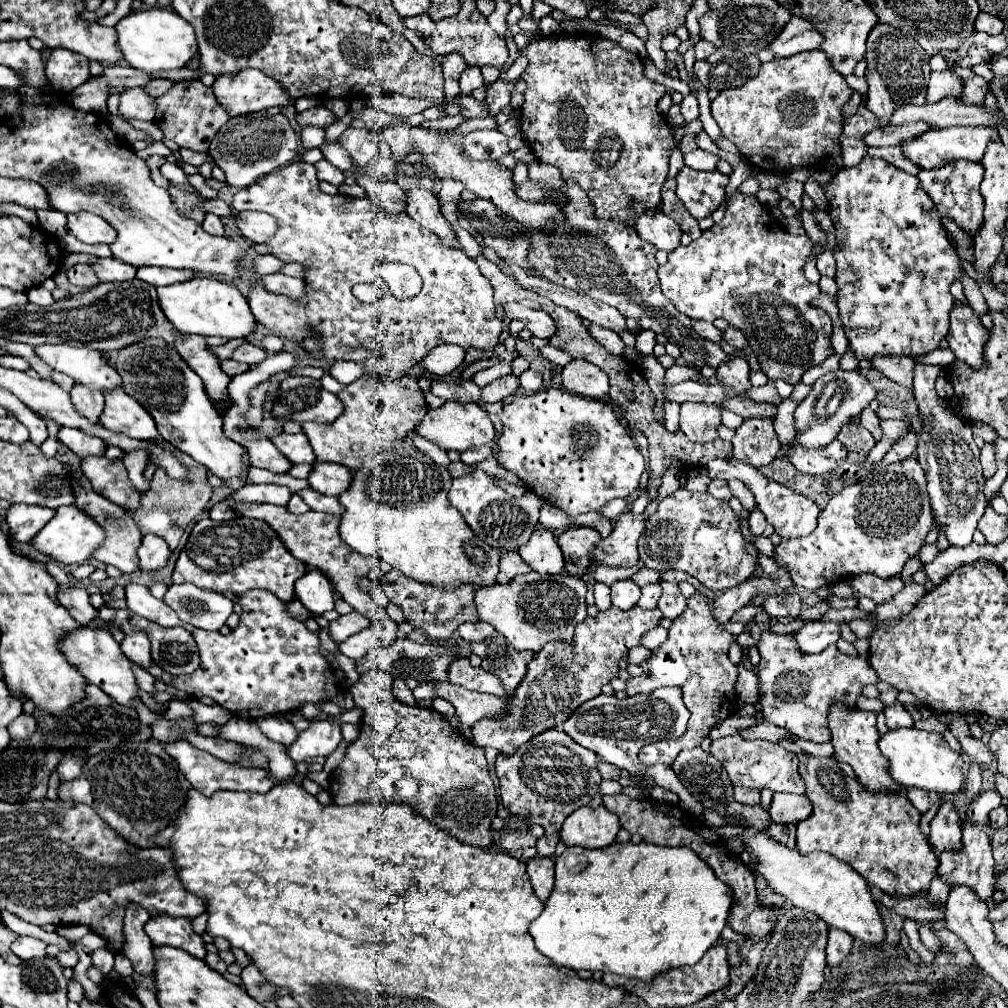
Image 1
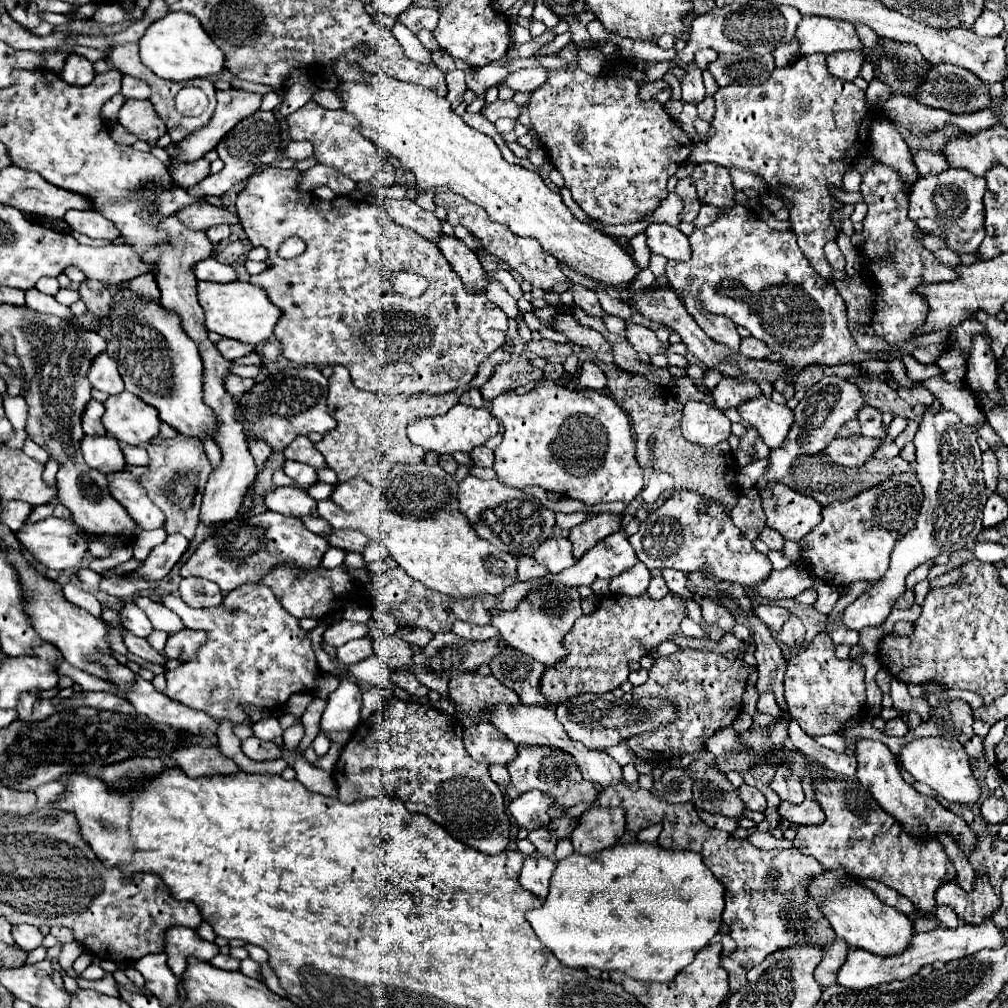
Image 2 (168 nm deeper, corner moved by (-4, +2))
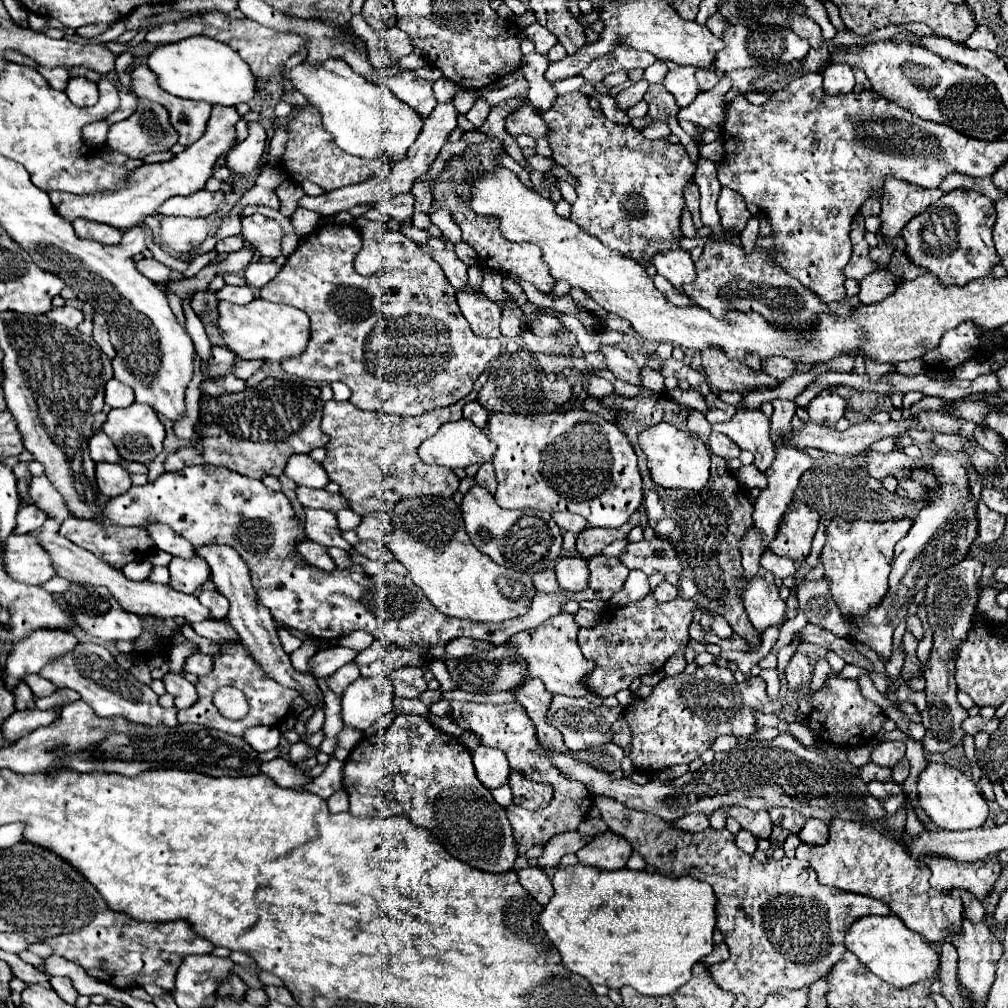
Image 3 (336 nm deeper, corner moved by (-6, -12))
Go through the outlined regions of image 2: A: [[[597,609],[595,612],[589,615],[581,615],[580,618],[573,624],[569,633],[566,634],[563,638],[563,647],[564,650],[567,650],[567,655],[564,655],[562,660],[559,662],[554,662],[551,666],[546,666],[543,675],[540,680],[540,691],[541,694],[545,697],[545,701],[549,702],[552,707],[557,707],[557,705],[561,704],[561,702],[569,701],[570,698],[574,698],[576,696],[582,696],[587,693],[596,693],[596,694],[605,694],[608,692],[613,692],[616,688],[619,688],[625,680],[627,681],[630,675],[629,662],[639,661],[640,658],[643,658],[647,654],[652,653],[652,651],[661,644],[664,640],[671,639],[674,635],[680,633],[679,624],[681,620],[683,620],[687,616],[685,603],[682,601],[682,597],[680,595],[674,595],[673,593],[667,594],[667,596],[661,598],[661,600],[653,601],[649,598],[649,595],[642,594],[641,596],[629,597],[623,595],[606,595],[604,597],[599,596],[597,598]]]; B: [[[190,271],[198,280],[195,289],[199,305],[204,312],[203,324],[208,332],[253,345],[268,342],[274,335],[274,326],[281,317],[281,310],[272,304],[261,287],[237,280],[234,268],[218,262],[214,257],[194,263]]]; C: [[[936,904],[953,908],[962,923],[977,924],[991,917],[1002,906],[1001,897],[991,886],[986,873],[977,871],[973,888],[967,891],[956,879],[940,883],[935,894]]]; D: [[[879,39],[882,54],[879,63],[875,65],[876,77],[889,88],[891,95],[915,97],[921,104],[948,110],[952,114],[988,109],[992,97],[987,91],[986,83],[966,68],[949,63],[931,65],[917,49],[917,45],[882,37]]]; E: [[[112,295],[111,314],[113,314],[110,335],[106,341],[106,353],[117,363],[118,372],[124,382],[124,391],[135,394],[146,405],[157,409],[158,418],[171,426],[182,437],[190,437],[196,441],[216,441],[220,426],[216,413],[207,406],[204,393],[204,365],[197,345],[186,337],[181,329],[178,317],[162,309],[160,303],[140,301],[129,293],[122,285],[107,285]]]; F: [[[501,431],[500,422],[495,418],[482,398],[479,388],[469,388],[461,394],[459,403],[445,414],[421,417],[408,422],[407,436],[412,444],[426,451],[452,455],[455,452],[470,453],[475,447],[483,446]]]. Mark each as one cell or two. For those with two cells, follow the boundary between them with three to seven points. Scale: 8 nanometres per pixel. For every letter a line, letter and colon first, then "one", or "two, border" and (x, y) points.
A: one
B: two, border (236, 280), (220, 282), (200, 279), (198, 281)
C: one
D: two, border (932, 65), (928, 69), (919, 91), (913, 96)
E: one
F: two, border (459, 403), (465, 403), (472, 407), (486, 405)

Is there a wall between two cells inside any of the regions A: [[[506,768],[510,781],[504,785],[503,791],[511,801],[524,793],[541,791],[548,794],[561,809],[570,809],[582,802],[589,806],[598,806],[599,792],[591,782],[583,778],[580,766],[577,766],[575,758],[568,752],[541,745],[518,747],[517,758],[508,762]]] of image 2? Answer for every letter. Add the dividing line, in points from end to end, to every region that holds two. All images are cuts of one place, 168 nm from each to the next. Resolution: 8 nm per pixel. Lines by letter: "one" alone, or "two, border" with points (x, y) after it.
A: one

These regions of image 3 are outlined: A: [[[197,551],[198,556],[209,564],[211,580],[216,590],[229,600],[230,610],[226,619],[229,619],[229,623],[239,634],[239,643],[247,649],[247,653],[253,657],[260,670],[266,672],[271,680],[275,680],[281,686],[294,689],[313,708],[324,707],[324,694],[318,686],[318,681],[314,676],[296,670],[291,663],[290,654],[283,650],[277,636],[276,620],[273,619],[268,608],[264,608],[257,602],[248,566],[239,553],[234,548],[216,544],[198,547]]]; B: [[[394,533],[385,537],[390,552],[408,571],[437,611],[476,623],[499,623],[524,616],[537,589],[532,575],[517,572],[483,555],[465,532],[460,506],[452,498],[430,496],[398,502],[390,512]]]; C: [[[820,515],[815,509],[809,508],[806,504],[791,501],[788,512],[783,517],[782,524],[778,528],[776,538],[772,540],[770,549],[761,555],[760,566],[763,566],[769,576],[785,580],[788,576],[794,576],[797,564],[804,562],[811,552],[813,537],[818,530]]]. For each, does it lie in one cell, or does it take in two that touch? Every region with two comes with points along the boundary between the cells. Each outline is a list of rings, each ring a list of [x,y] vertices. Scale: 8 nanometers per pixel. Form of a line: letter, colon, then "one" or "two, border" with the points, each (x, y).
A: one
B: one
C: two, border (769, 549), (779, 556), (790, 558), (796, 564)

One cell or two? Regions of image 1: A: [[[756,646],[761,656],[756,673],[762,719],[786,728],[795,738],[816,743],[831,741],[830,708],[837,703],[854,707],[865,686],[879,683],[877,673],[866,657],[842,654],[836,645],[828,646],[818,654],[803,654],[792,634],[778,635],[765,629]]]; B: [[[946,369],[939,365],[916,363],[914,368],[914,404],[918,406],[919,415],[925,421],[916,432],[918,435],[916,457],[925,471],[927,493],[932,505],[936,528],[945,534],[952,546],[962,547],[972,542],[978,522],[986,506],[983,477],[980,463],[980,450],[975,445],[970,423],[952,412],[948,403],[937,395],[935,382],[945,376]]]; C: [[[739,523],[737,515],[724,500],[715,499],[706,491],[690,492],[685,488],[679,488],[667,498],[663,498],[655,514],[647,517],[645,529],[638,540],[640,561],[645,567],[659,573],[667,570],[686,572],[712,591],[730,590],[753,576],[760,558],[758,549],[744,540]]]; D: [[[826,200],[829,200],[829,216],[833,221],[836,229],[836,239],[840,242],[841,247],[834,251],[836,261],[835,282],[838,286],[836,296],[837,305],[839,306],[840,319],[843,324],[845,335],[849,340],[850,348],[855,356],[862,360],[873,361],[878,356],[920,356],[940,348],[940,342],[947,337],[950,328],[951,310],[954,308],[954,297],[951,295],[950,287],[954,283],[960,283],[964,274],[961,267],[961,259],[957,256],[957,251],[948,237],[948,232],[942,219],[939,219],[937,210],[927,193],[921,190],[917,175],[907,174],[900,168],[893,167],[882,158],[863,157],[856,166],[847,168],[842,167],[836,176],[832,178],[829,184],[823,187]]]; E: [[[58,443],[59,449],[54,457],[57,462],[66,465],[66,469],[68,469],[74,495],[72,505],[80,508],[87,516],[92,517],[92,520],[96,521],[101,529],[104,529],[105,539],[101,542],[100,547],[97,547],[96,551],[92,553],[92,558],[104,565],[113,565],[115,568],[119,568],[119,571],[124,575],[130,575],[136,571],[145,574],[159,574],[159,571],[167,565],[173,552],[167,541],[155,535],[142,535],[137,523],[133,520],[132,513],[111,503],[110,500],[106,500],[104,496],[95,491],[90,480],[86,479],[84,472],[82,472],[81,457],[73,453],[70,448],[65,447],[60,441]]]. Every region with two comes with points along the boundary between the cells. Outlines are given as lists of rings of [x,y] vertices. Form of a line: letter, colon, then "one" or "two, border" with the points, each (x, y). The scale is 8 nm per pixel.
A: one
B: one
C: one
D: one
E: two, border (143, 535), (136, 551), (139, 563), (138, 570)

